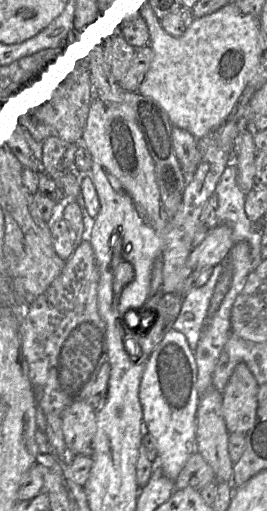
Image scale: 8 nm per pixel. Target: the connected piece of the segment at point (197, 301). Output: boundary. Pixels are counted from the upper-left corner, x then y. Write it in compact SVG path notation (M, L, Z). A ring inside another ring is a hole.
M224 262L216 265L208 281L201 287L191 287L184 296L178 317L172 328L183 333L195 352L216 283L224 270Z

